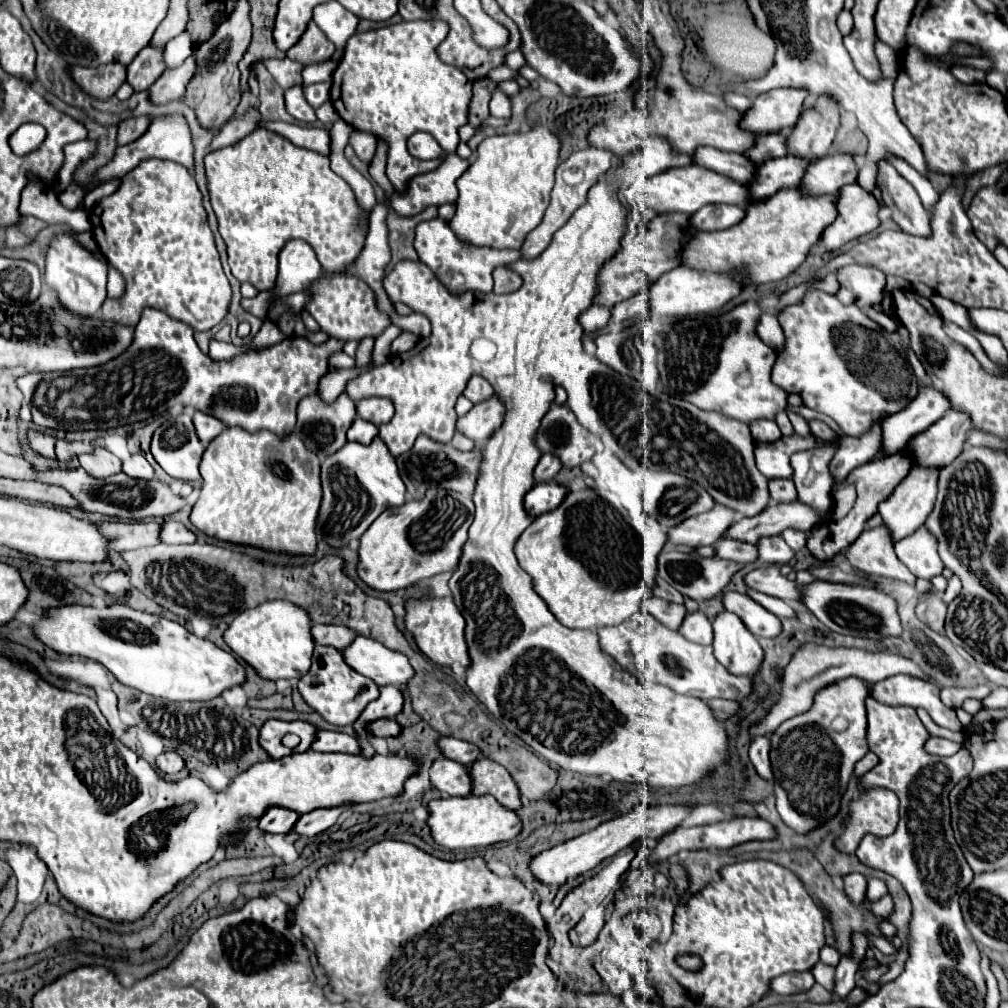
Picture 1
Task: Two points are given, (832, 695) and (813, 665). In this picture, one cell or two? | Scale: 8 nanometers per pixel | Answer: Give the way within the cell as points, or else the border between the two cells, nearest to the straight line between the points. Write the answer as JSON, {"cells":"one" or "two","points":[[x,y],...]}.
{"cells":"two","points":[[773,734],[785,720],[810,710],[814,697],[824,687],[850,677],[858,678],[860,681],[865,681],[871,686]]}

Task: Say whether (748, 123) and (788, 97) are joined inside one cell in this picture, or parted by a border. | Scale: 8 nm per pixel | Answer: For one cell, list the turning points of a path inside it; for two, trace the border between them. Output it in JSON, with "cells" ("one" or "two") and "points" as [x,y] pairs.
{"cells":"one","points":[[768,108]]}

